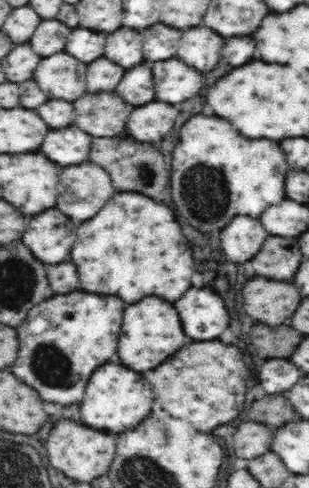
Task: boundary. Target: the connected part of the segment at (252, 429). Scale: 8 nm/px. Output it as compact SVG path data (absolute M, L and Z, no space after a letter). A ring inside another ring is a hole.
M240 423L234 433L234 453L242 459L254 459L270 451L272 433L266 425Z

